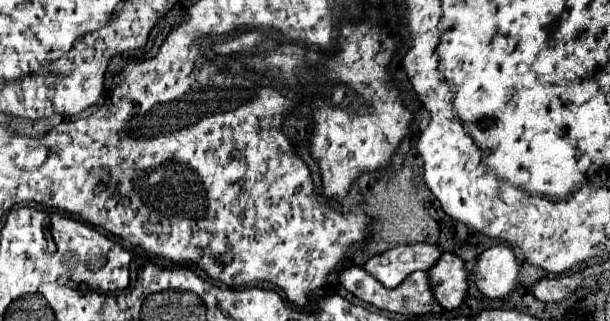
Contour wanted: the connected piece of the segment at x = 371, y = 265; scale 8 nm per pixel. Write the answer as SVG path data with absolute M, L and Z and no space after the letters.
M429 243L399 245L381 255L371 257L365 263L365 269L381 281L387 289L397 287L413 271L429 271L441 257L441 251Z

